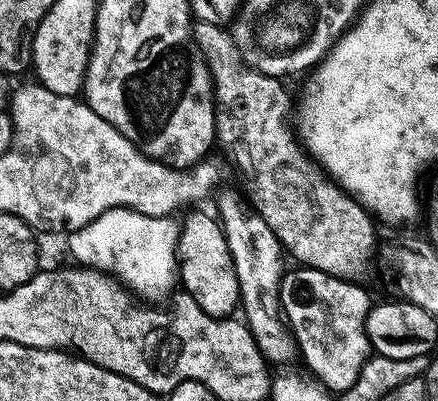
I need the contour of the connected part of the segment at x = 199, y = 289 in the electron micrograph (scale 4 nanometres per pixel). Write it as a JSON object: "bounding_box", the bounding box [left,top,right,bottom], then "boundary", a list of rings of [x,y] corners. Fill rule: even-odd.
{"bounding_box":[178,212,241,319],"boundary":[[[192,212],[181,221],[178,238],[178,257],[180,269],[180,282],[184,284],[185,293],[190,295],[197,305],[209,317],[227,319],[231,317],[241,303],[239,294],[239,279],[236,278],[235,262],[228,250],[226,236],[223,234],[221,221],[215,215],[204,212]]]}

